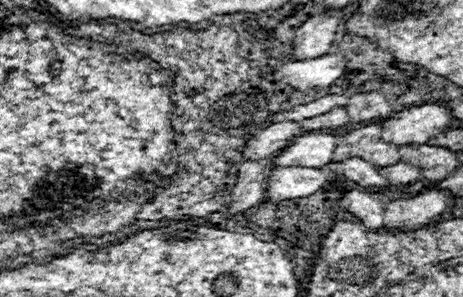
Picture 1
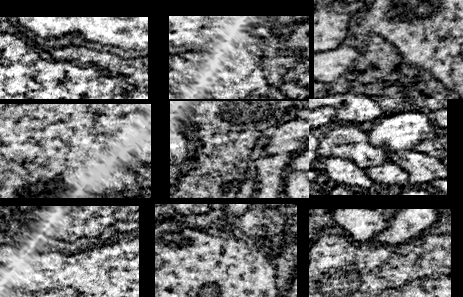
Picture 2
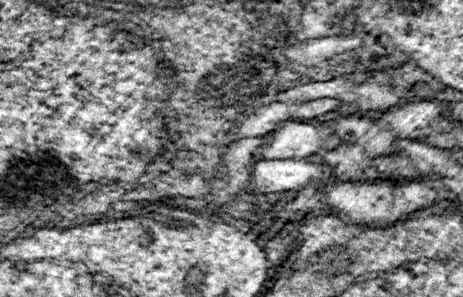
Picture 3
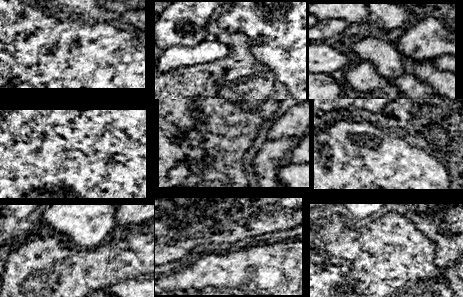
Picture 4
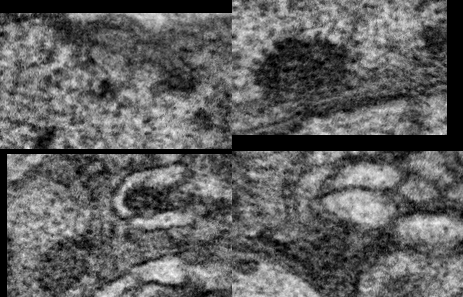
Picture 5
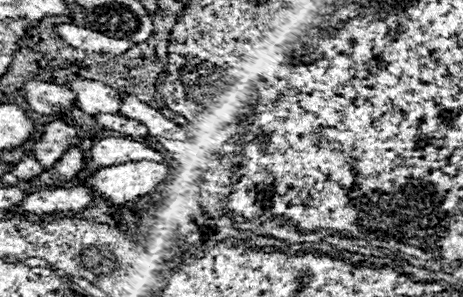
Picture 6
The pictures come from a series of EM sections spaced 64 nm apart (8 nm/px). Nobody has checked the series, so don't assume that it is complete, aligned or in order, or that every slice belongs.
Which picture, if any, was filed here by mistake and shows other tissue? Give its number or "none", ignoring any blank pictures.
none

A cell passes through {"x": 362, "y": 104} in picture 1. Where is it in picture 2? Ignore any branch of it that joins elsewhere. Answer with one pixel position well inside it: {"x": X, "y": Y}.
{"x": 359, "y": 107}

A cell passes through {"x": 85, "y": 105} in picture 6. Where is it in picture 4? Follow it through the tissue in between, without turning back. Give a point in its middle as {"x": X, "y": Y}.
{"x": 354, "y": 8}

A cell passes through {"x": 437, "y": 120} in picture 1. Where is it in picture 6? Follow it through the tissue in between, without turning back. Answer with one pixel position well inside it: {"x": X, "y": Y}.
{"x": 7, "y": 126}

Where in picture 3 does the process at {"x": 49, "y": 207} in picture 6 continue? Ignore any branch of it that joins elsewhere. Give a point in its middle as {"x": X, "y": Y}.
{"x": 362, "y": 204}

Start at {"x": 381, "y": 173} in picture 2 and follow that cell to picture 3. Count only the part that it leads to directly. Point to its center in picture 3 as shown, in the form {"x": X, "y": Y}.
{"x": 397, "y": 166}

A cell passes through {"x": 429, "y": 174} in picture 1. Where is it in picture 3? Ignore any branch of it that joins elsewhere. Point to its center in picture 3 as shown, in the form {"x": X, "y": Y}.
{"x": 428, "y": 160}

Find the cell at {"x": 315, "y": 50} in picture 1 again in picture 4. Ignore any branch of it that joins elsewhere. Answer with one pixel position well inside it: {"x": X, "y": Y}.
{"x": 184, "y": 22}

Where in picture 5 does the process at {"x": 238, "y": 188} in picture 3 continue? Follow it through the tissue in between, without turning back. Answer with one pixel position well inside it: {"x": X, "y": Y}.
{"x": 311, "y": 187}

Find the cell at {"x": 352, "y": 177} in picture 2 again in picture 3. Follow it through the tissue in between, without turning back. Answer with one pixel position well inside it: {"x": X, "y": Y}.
{"x": 346, "y": 160}

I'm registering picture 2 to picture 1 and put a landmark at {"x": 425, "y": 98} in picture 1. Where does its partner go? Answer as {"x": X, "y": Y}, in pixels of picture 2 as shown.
{"x": 402, "y": 104}

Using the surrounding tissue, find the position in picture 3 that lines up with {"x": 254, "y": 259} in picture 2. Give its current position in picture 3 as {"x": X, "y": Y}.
{"x": 243, "y": 241}

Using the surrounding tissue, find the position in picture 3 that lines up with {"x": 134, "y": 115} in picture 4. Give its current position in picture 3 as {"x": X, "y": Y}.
{"x": 126, "y": 81}

